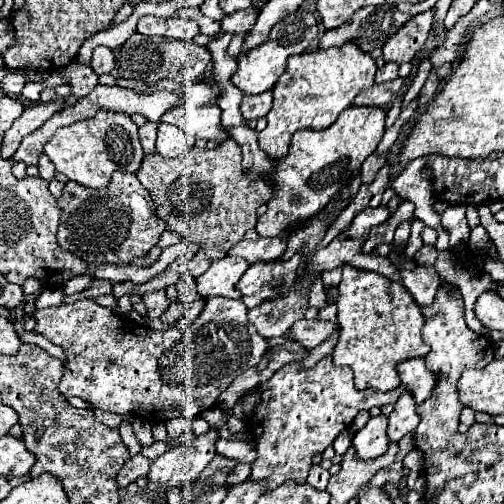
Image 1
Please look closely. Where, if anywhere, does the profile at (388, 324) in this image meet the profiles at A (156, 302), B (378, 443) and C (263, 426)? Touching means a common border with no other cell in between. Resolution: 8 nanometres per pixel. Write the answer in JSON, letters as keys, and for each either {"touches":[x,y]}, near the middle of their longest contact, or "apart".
{"A":"apart","B":"apart","C":{"touches":[371,387]}}

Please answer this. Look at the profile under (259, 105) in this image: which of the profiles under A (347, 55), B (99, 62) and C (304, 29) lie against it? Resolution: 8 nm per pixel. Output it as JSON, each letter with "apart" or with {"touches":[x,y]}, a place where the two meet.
{"A":{"touches":[271,103]},"B":"apart","C":{"touches":[257,93]}}

